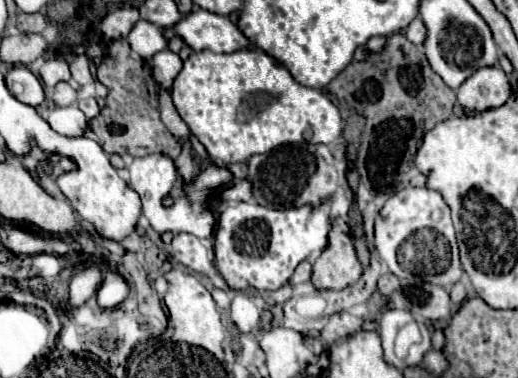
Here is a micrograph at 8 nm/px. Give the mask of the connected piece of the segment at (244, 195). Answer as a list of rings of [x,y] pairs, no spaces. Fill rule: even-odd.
[[[237,179],[231,187],[225,187],[219,193],[219,199],[223,199],[223,201],[227,201],[227,199],[233,199],[233,201],[249,201],[251,195],[253,195],[251,181],[249,179]]]

